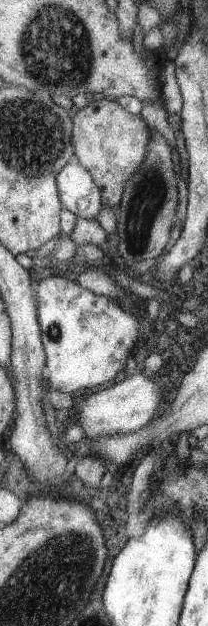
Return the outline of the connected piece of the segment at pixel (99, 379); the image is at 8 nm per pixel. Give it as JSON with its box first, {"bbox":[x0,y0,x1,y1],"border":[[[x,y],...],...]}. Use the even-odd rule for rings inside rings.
{"bbox":[38,270,145,399],"border":[[[53,270],[46,275],[38,289],[39,321],[43,330],[43,341],[47,350],[48,386],[55,391],[72,395],[75,399],[83,394],[93,393],[107,387],[116,379],[116,375],[126,370],[128,357],[133,356],[133,348],[145,332],[142,315],[136,317],[130,311],[124,311],[122,303],[116,304],[111,298],[96,295],[84,289],[80,283],[66,279],[65,272]]]}

